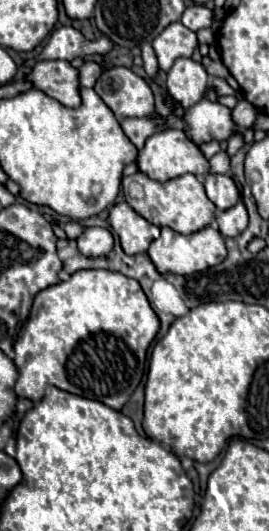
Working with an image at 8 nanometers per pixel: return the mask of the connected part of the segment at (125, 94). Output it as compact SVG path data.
M118 66L106 70L98 78L94 90L118 120L130 116L142 118L154 112L154 94L148 82L136 76L130 68Z

